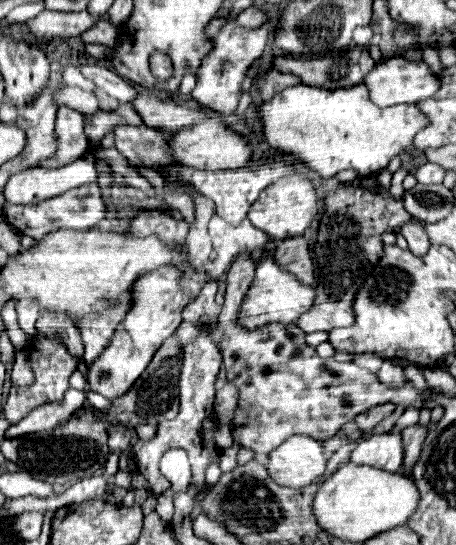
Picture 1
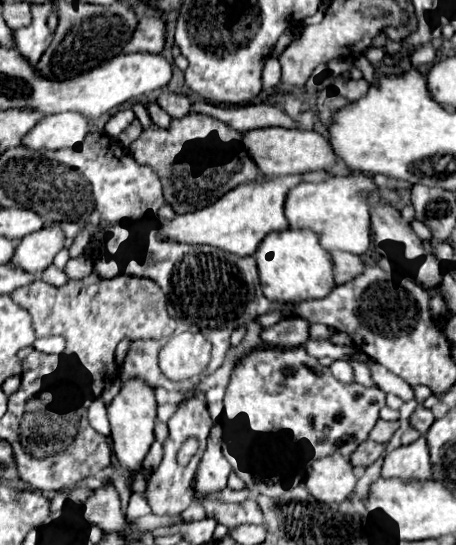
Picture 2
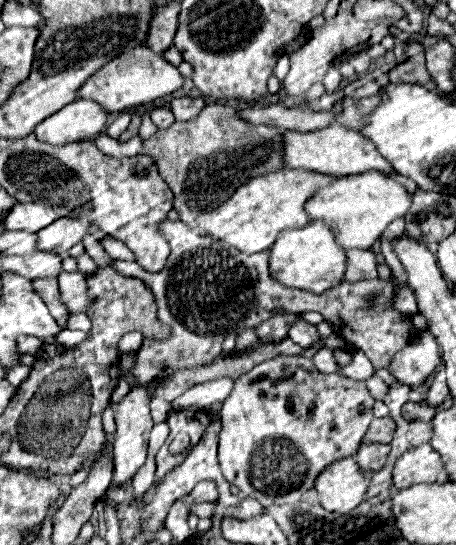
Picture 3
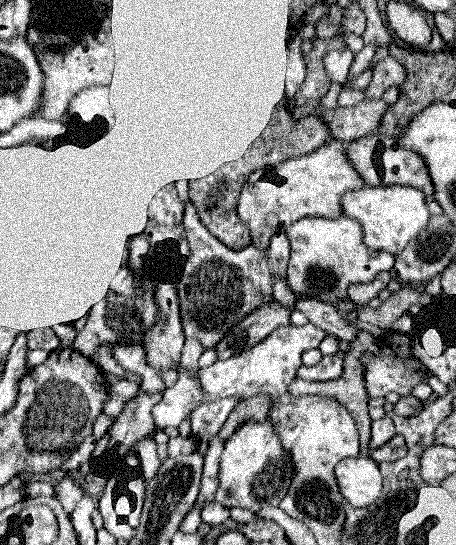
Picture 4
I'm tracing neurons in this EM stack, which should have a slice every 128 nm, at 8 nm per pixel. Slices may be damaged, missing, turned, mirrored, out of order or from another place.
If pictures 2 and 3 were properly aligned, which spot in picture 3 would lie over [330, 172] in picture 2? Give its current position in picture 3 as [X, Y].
[337, 172]

